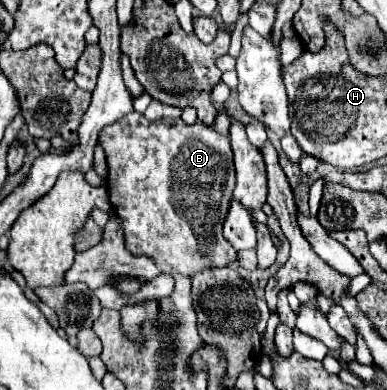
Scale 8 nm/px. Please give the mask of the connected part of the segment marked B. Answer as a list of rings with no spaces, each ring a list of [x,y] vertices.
[[[134,110],[104,126],[98,144],[106,152],[106,188],[110,204],[122,218],[126,248],[132,254],[150,256],[164,274],[176,270],[184,276],[198,274],[204,268],[228,266],[236,260],[236,250],[232,250],[232,246],[222,238],[222,222],[236,182],[228,136],[218,134],[214,126],[204,126],[200,120],[194,124],[186,124],[182,118],[160,118],[152,122]]]

